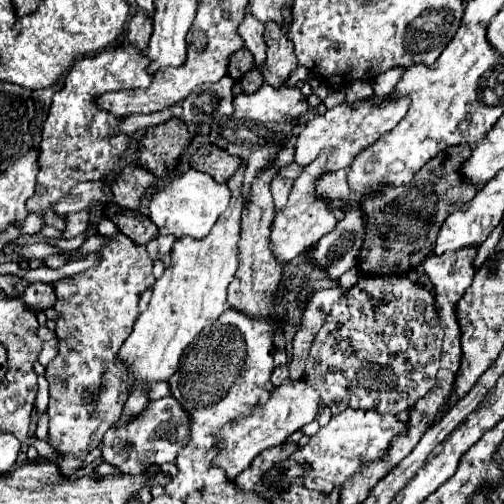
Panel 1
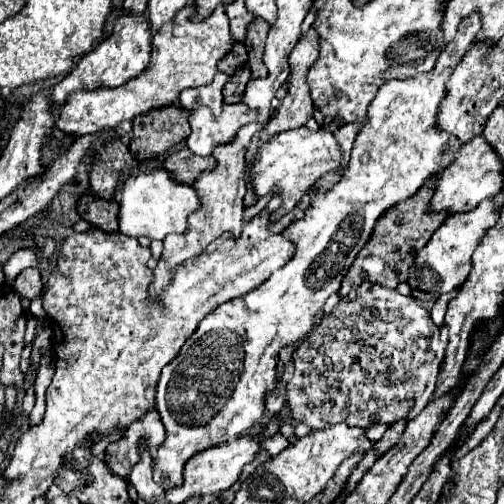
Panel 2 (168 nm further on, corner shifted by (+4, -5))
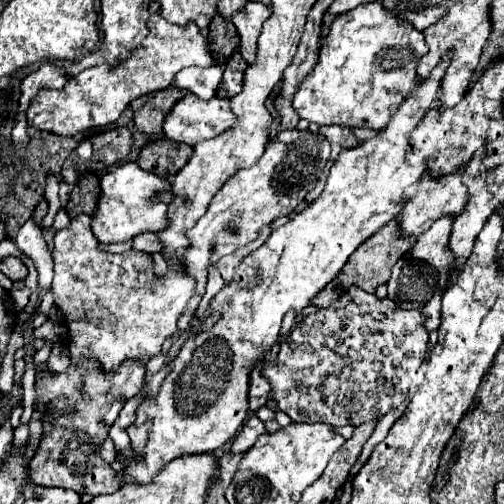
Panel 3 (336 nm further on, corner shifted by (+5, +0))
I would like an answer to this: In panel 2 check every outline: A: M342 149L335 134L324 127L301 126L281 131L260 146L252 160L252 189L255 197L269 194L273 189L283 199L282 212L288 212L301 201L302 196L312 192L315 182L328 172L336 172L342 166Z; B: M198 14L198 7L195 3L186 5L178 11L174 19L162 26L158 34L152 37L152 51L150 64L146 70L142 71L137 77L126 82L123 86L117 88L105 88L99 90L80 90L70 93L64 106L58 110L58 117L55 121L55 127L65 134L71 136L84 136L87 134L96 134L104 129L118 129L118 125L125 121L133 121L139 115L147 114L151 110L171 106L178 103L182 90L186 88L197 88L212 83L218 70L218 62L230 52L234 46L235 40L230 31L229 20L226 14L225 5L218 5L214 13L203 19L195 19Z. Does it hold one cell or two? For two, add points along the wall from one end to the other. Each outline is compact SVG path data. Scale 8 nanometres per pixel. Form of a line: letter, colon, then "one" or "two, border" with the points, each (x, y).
A: one
B: one

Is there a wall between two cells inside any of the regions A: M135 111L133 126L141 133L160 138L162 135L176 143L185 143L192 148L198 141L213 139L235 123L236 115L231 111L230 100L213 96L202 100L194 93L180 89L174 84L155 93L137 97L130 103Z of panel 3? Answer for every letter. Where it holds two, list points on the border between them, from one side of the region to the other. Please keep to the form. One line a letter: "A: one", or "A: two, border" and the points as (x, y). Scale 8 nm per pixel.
A: two, border (188, 92), (165, 116), (162, 124), (163, 134)

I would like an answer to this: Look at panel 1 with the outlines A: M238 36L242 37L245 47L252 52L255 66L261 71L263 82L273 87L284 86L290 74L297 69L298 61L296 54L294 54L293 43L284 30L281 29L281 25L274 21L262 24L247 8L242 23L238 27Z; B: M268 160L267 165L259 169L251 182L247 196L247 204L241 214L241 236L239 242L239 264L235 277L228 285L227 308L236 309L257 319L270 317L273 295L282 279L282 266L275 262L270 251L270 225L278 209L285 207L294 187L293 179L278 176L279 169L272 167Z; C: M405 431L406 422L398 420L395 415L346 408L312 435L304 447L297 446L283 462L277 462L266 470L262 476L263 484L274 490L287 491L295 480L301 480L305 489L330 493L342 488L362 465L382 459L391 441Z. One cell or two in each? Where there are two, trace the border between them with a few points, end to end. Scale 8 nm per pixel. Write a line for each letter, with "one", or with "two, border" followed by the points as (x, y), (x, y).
A: two, border (264, 24), (262, 36), (265, 58), (259, 68)
B: two, border (277, 174), (269, 184), (273, 206), (276, 210)
C: one

